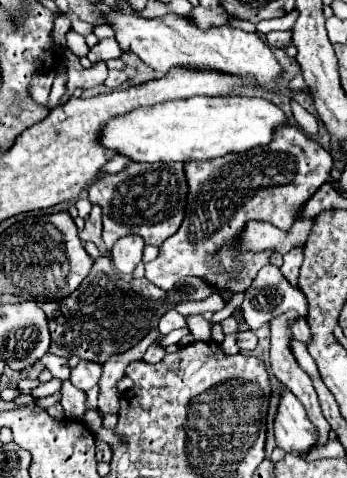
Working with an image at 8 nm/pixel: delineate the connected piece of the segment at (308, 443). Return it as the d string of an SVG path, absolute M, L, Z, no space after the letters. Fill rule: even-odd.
M286 389L282 393L278 415L274 421L274 433L276 443L282 451L298 455L308 453L318 439L316 427L308 419L302 403Z

